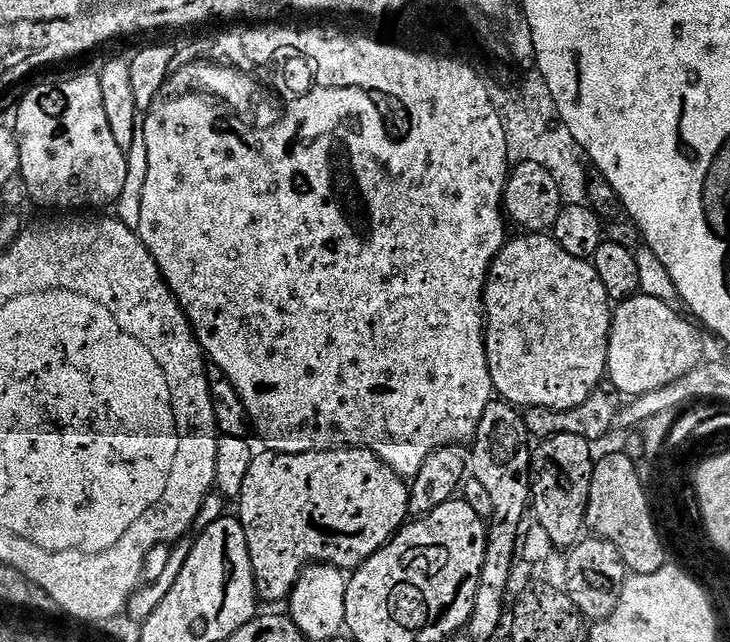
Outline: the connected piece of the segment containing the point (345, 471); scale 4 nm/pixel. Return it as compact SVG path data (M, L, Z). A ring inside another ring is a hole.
M343 447L338 449L328 449L324 452L305 452L302 455L282 456L277 455L271 463L266 464L254 460L247 470L245 484L242 486L241 496L236 501L236 516L246 534L247 550L250 554L250 564L252 577L259 595L266 601L278 600L289 597L293 586L300 580L304 569L309 564L330 565L343 572L353 572L365 563L373 554L383 546L387 545L394 534L402 528L405 518L404 514L410 506L410 488L407 481L394 471L388 464L382 462L368 448Z

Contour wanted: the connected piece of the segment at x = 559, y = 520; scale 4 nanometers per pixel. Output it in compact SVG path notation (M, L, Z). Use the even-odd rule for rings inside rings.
M564 432L549 436L539 446L541 448L537 452L535 449L530 460L530 488L532 484L532 512L534 514L532 516L550 534L553 545L557 549L564 548L569 543L568 548L577 539L575 536L579 534L580 528L585 527L585 516L588 512L589 496L591 494L594 463L593 445L584 435Z

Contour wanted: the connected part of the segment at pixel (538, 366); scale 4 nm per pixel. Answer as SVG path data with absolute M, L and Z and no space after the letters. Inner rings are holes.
M527 233L520 235L522 237L505 243L502 249L503 259L508 259L508 264L493 263L491 267L491 288L489 289L489 311L492 312L492 340L488 340L488 344L492 344L492 367L489 368L490 378L492 379L493 389L497 393L500 392L505 401L513 406L519 406L521 409L527 408L552 408L556 412L574 409L580 404L587 402L588 398L597 391L596 383L606 376L608 367L608 333L610 331L610 304L608 308L608 299L610 293L604 286L599 272L587 259L568 253L561 248L553 235L549 233Z

